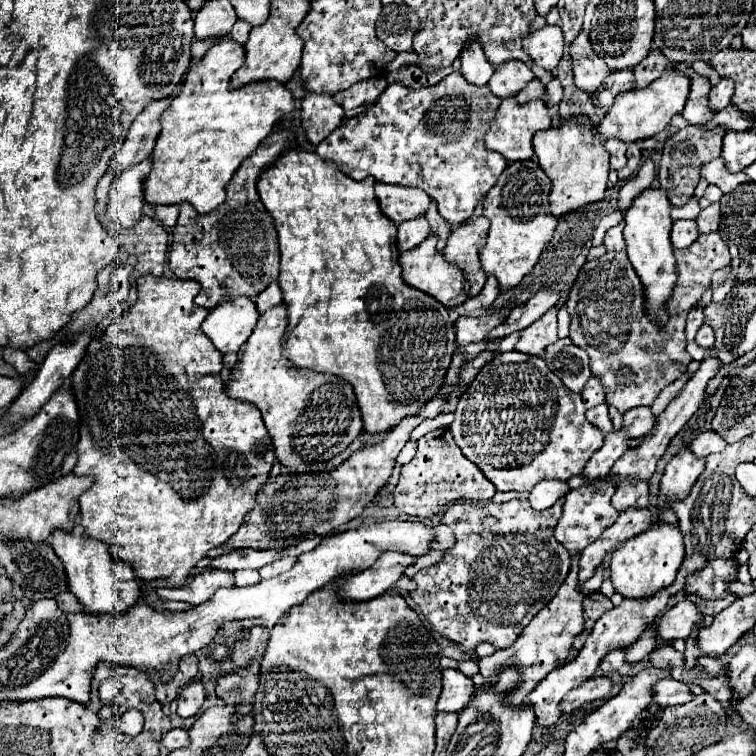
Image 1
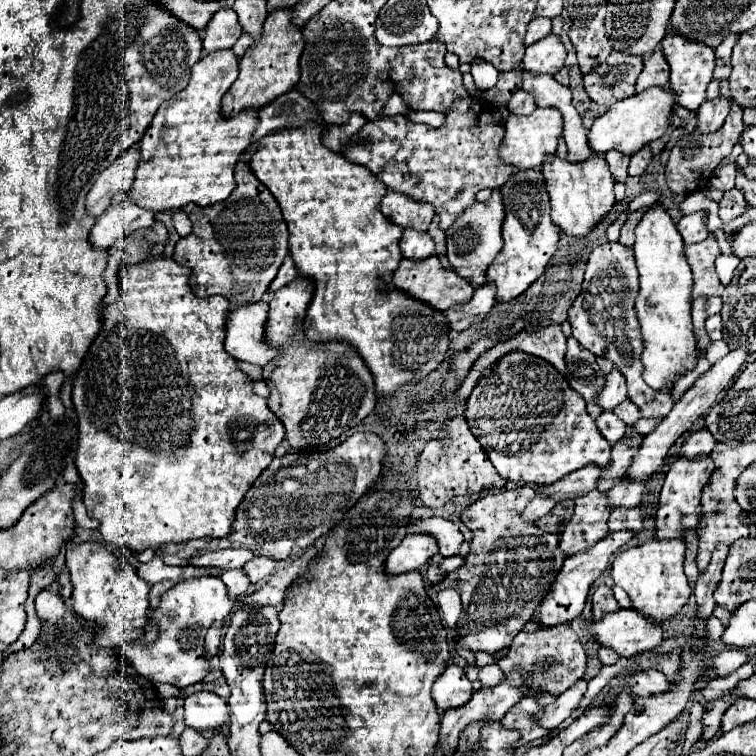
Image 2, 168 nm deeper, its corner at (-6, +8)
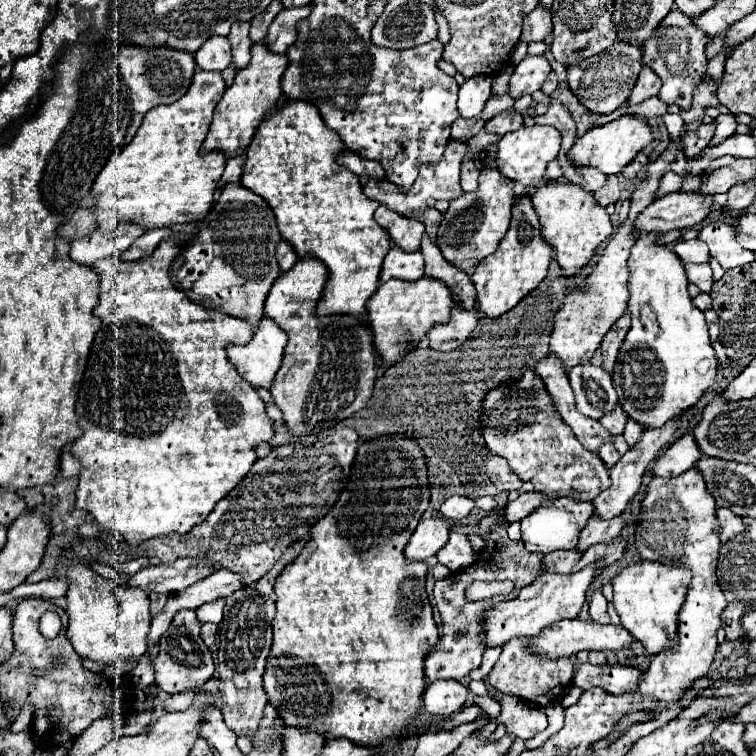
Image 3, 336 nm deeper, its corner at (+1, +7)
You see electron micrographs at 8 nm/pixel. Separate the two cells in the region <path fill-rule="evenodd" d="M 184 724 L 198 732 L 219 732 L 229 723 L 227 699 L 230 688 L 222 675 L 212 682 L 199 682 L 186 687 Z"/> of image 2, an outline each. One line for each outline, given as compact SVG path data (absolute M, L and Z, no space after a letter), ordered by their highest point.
M223 675L220 678L217 678L217 680L213 680L212 682L199 682L192 684L191 686L188 686L185 690L183 690L183 692L185 692L185 696L191 696L198 693L198 691L213 692L224 700L227 700L230 695L230 688L228 687L228 684L225 681Z
M198 691L184 698L184 724L198 732L219 732L229 723L227 701L213 692Z

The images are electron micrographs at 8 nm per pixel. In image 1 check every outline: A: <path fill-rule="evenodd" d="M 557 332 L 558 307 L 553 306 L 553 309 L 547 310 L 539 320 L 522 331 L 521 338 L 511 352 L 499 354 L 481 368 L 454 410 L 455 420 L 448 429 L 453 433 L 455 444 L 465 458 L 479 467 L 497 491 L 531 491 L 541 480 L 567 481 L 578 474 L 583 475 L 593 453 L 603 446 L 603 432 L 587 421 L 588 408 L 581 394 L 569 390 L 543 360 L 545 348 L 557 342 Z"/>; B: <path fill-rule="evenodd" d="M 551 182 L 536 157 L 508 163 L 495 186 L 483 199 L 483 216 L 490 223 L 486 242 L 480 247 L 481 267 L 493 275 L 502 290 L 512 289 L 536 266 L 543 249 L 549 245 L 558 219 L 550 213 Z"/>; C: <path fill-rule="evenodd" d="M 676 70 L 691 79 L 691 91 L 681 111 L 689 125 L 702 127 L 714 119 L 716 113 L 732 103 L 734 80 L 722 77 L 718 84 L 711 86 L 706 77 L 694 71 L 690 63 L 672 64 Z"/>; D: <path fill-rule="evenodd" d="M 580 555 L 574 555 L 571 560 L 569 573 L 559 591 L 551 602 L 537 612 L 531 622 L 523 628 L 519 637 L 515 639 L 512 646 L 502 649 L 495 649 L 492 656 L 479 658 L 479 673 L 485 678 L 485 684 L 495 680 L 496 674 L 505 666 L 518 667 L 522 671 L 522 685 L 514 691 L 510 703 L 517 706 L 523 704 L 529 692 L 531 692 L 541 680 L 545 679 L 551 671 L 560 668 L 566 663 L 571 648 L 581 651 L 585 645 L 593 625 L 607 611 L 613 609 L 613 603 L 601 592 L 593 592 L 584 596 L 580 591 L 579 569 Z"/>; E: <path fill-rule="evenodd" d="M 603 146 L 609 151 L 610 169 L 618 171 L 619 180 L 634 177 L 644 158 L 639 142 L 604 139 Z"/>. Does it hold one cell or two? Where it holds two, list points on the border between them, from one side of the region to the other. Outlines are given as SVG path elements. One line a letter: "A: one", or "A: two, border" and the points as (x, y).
A: two, border (513, 349), (527, 353), (541, 357)
B: one
C: two, border (712, 87), (708, 94), (708, 105), (716, 112)
D: two, border (584, 596), (582, 599), (583, 626), (573, 639), (573, 646)
E: two, border (627, 143), (625, 164), (618, 171)

